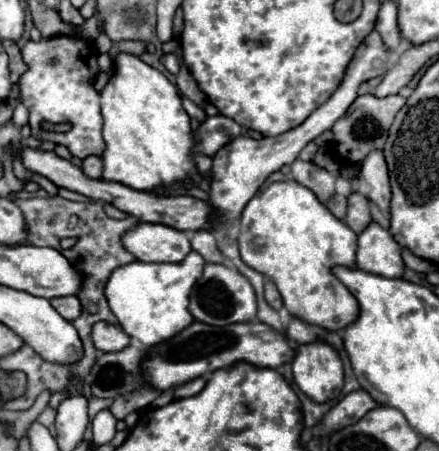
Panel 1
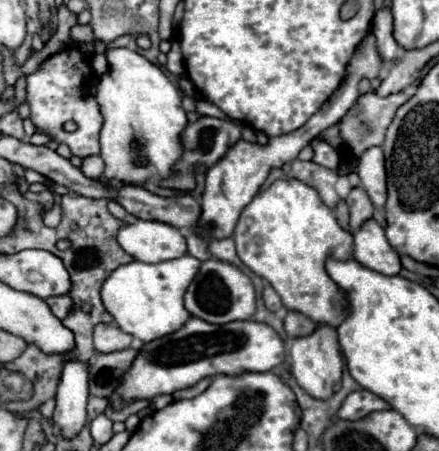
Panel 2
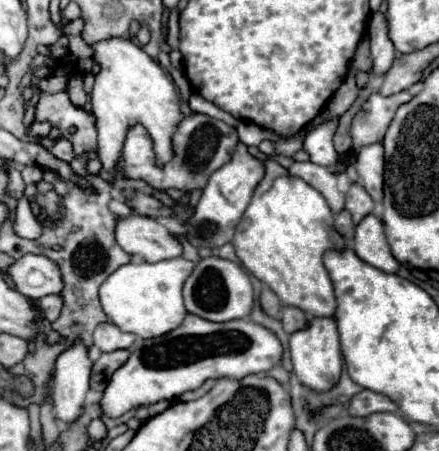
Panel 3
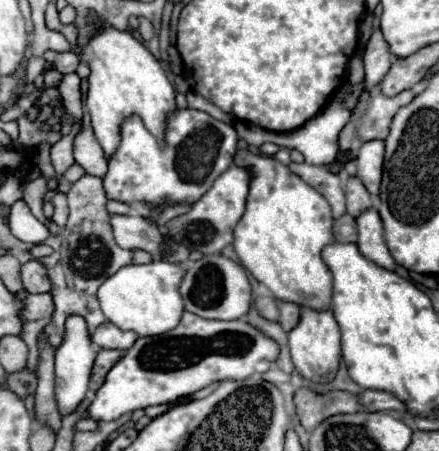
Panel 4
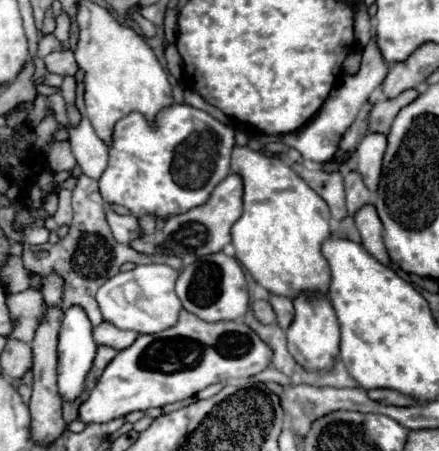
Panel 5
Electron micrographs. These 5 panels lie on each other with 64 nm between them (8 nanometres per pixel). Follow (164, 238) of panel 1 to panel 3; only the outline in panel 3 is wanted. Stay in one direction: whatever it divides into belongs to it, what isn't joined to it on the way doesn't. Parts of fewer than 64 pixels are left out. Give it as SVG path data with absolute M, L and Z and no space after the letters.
M138 214L118 220L116 242L128 254L140 256L146 262L160 262L182 254L180 240L168 228L154 218Z

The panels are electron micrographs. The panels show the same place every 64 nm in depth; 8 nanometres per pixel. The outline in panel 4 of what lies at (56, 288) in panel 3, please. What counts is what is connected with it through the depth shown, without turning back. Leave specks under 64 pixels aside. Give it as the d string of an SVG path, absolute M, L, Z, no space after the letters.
M28 260L20 266L20 280L28 294L42 294L52 290L48 270L40 260Z

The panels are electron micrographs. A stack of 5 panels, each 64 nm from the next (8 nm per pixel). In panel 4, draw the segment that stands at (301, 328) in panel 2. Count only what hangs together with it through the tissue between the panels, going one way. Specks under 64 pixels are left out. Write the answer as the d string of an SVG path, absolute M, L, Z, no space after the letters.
M278 302L278 308L280 308L280 324L286 332L290 332L298 320L300 320L300 308L296 304L290 304L290 302Z

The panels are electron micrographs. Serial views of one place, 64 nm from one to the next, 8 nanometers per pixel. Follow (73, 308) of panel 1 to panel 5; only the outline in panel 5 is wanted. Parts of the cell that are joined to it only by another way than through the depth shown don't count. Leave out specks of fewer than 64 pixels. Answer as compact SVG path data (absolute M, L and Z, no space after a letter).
M28 288L24 292L10 294L8 308L10 308L12 320L16 322L10 338L22 340L22 342L32 342L32 336L34 336L40 320L44 318L44 312L48 310L48 306L44 304L42 292Z

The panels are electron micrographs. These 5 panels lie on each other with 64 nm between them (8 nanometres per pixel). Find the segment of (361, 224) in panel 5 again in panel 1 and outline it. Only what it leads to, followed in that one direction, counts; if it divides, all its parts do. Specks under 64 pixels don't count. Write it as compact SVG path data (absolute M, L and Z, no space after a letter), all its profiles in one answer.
M372 222L362 234L358 234L356 262L360 270L384 278L402 278L404 274L400 244L376 222Z

